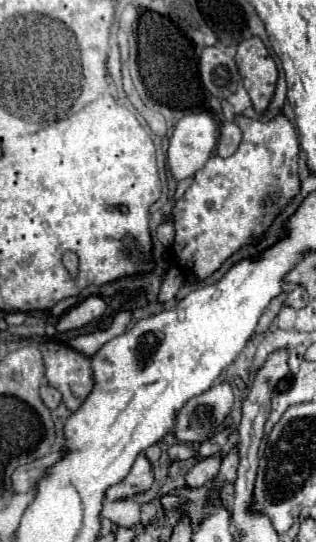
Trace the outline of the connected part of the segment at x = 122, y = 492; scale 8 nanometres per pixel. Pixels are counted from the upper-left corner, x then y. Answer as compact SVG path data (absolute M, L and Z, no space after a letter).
M144 453L138 455L138 459L134 461L132 471L128 473L128 477L124 481L120 481L118 485L110 487L106 493L108 501L120 501L120 499L128 499L134 497L138 493L144 493L152 487L154 483L154 473L152 473L152 465L148 461L148 457Z

